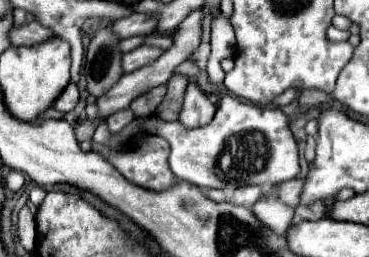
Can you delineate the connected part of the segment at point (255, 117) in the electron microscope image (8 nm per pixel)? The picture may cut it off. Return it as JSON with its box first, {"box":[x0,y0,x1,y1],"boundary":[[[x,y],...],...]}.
{"box":[106,95,300,189],"boundary":[[[222,95],[214,119],[204,127],[186,129],[180,125],[180,121],[168,123],[168,121],[154,117],[154,115],[152,117],[138,117],[130,125],[124,127],[120,134],[113,135],[106,145],[112,148],[118,143],[126,143],[138,131],[148,131],[158,137],[164,137],[170,143],[170,169],[172,169],[172,173],[178,179],[190,181],[198,187],[214,187],[214,189],[224,189],[226,185],[272,187],[276,183],[294,179],[300,171],[298,145],[296,145],[296,139],[288,127],[288,117],[278,107],[252,107],[252,103],[240,103],[240,99],[234,99],[230,95]]]}

